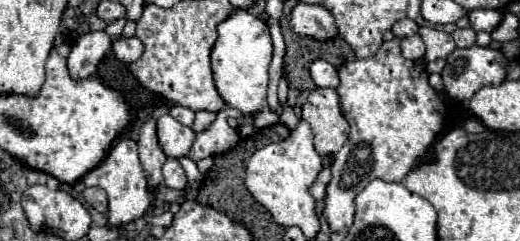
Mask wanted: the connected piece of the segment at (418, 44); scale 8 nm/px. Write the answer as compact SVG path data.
M415 33L411 37L405 37L401 39L401 53L405 59L411 59L411 61L417 61L425 55L425 45L421 41L421 37Z

